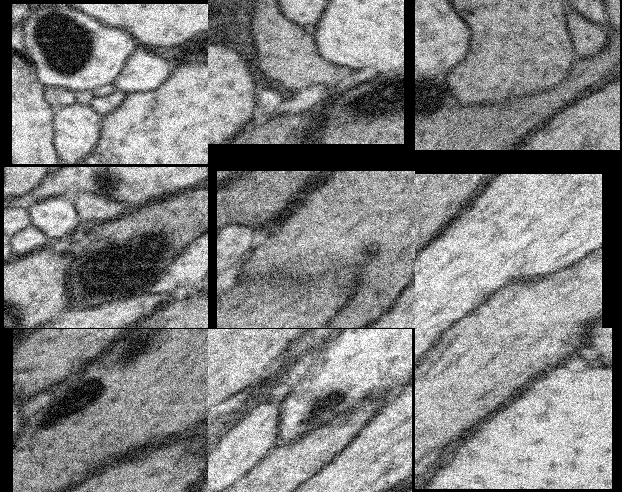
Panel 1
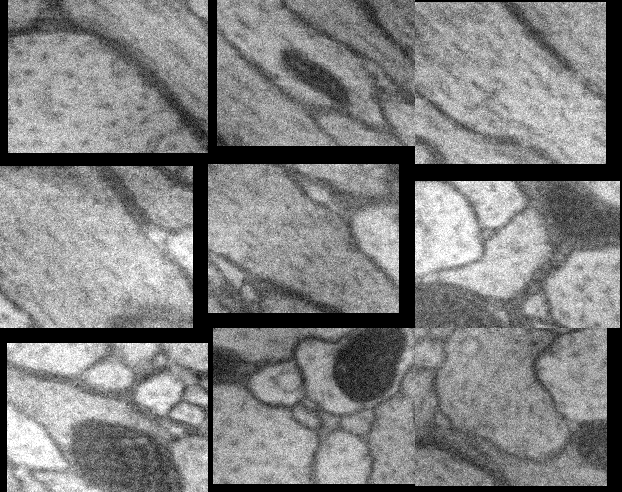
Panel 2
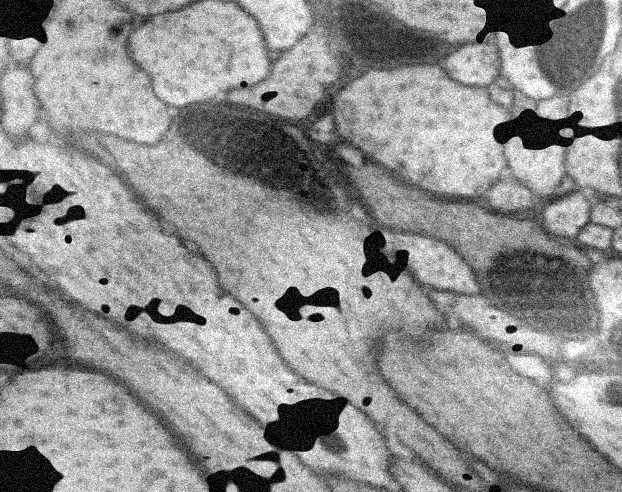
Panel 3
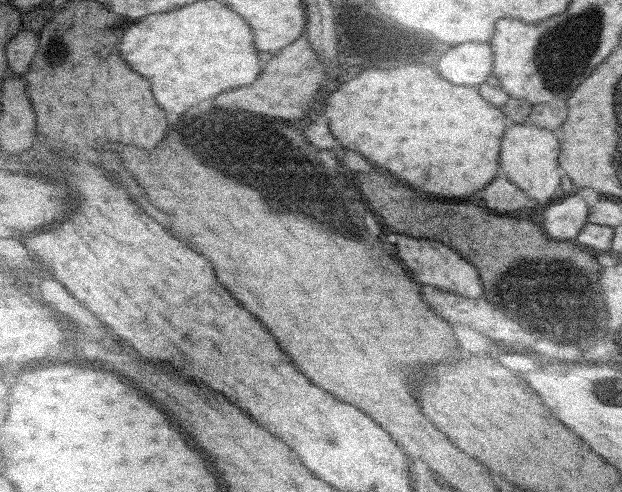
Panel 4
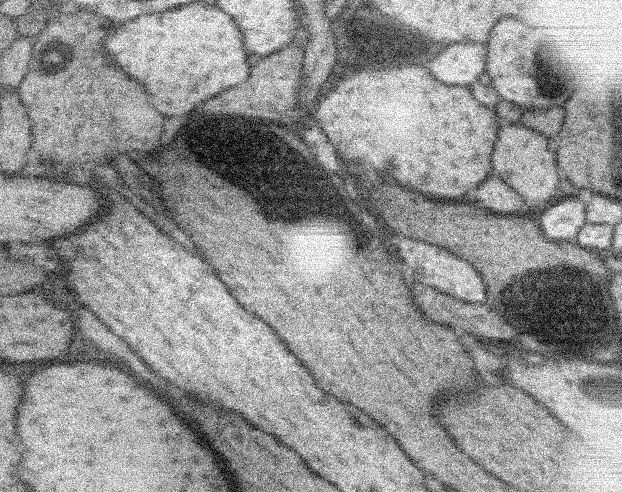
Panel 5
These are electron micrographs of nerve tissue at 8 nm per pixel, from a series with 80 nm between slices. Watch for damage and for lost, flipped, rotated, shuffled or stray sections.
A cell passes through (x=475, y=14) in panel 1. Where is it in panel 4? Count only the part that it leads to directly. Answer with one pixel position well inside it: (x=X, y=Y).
(x=84, y=91)

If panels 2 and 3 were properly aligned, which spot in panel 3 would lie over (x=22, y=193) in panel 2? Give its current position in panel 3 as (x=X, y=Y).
(x=245, y=191)

